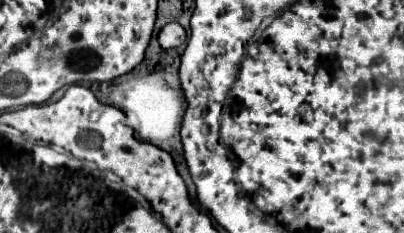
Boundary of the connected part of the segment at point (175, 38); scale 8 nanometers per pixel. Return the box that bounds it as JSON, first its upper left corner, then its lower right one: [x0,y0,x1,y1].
[160,23,186,49]

